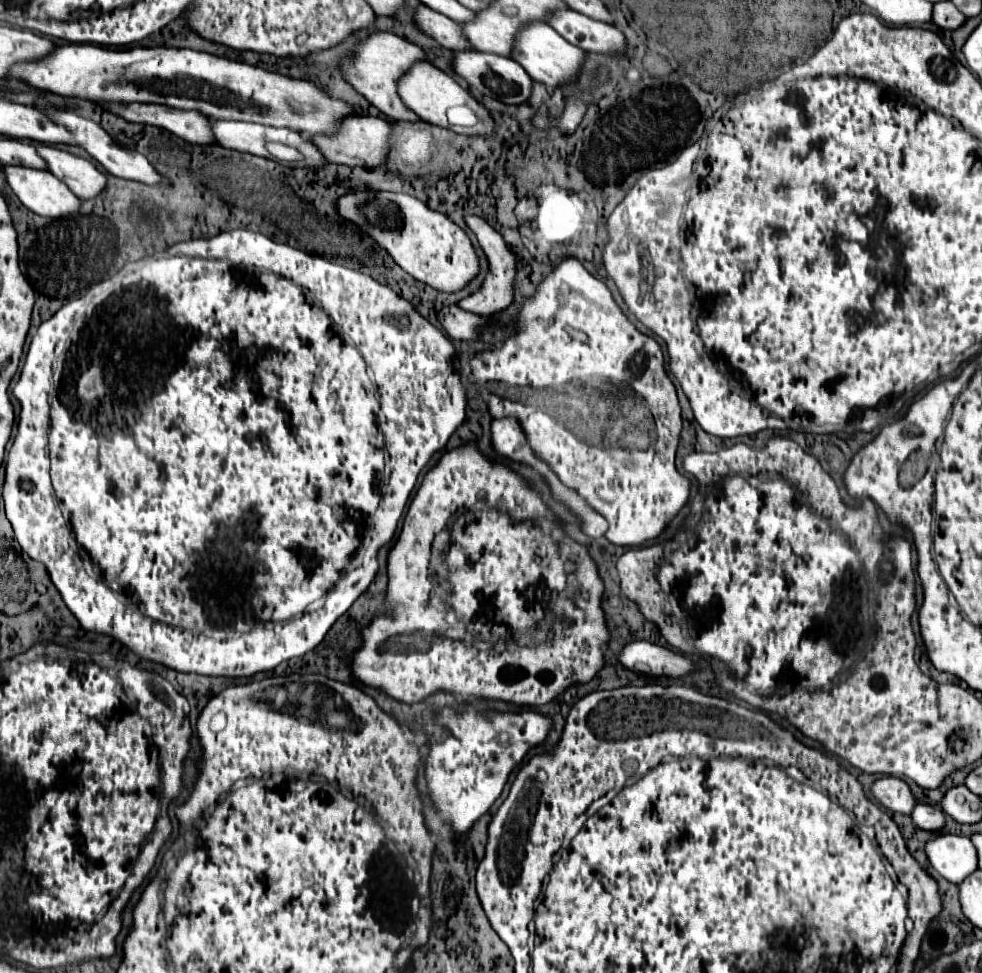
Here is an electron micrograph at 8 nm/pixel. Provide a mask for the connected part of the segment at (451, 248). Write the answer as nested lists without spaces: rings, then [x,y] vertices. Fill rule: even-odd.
[[[356,191],[336,199],[336,211],[342,219],[354,223],[362,235],[368,235],[384,249],[398,267],[410,277],[440,291],[464,289],[478,273],[478,257],[466,233],[446,215],[432,211],[420,199],[392,191]]]

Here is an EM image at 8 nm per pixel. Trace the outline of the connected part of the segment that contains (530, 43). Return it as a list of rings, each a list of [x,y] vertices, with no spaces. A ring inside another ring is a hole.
[[[528,21],[518,29],[512,41],[512,59],[518,61],[532,79],[542,81],[544,85],[556,87],[556,85],[576,79],[576,75],[580,73],[580,65],[584,61],[584,51],[570,45],[550,25],[542,21]]]

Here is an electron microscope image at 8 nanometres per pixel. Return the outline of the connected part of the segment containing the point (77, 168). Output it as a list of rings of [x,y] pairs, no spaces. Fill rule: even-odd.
[[[36,143],[34,147],[36,153],[48,163],[48,171],[62,179],[62,183],[66,183],[76,197],[92,199],[104,189],[104,173],[100,173],[88,159],[76,157],[68,151],[54,149],[42,143]]]

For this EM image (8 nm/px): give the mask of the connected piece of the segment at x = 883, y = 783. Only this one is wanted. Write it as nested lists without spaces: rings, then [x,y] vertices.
[[[880,777],[870,785],[870,793],[878,799],[878,803],[894,813],[910,815],[914,807],[914,797],[910,793],[910,787],[898,779],[898,777]]]

